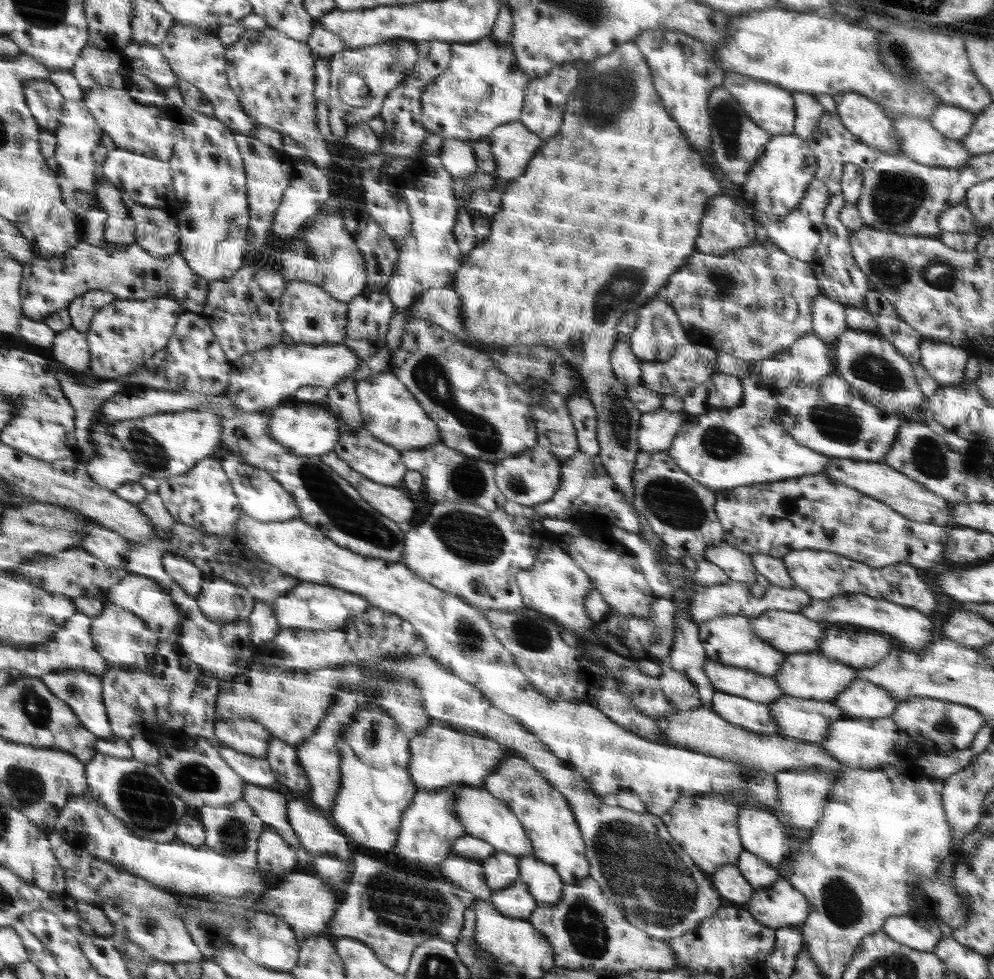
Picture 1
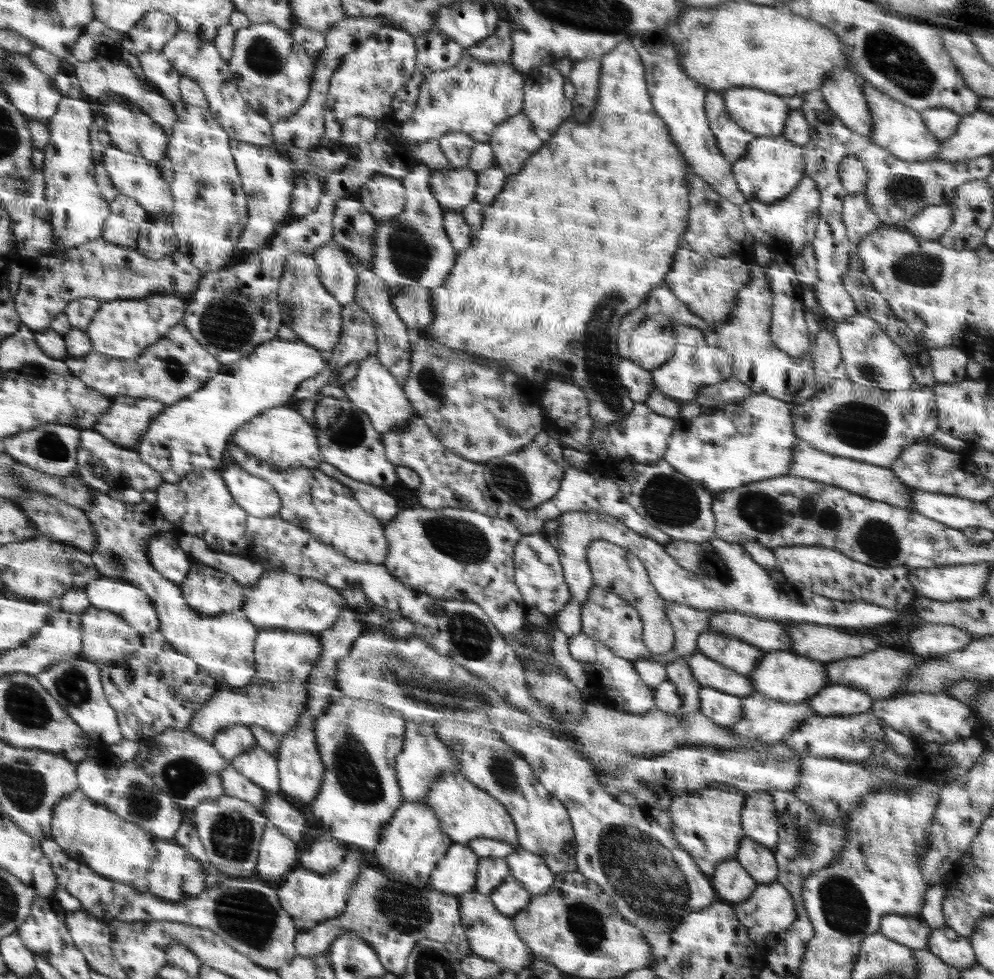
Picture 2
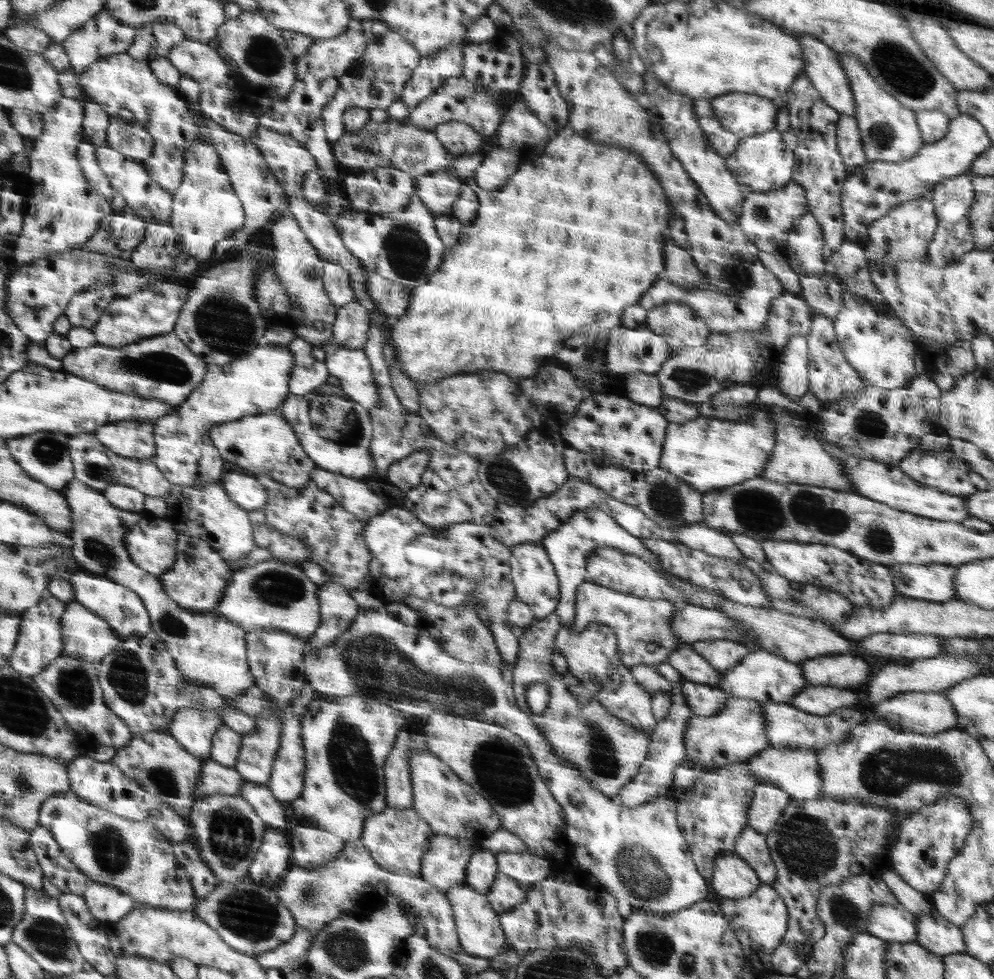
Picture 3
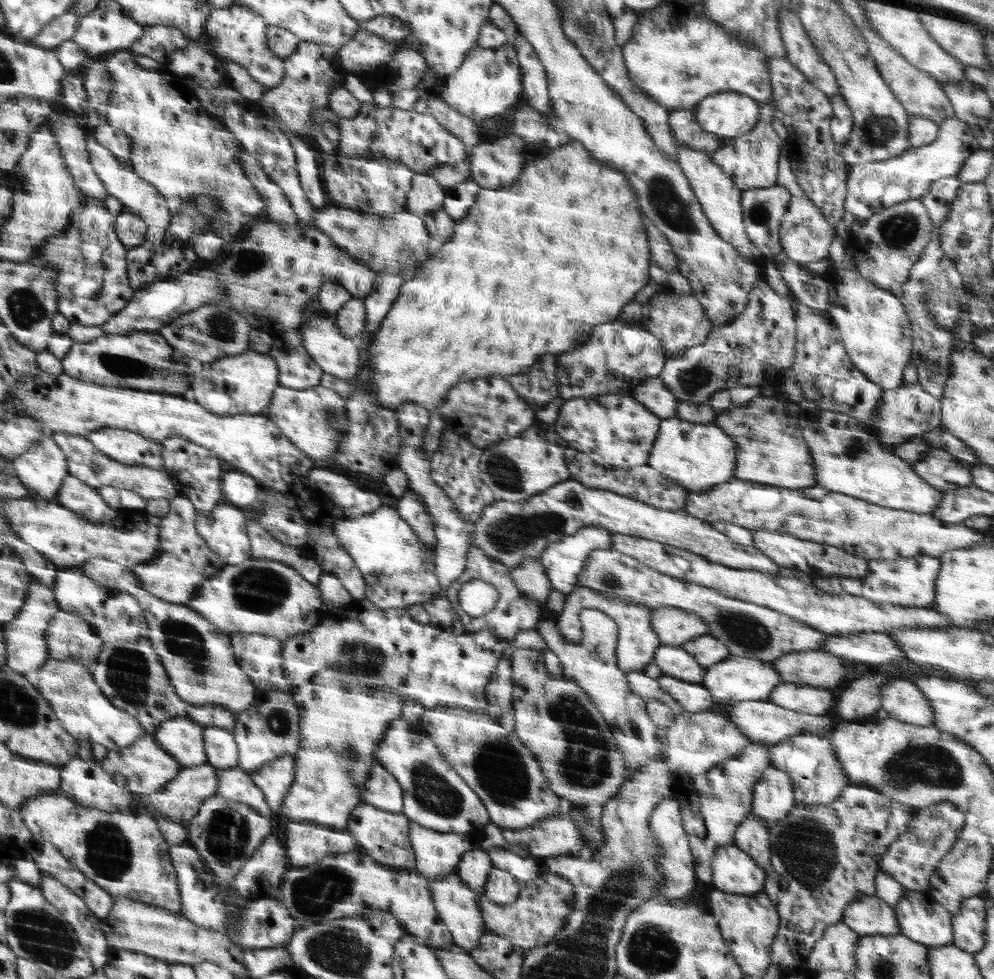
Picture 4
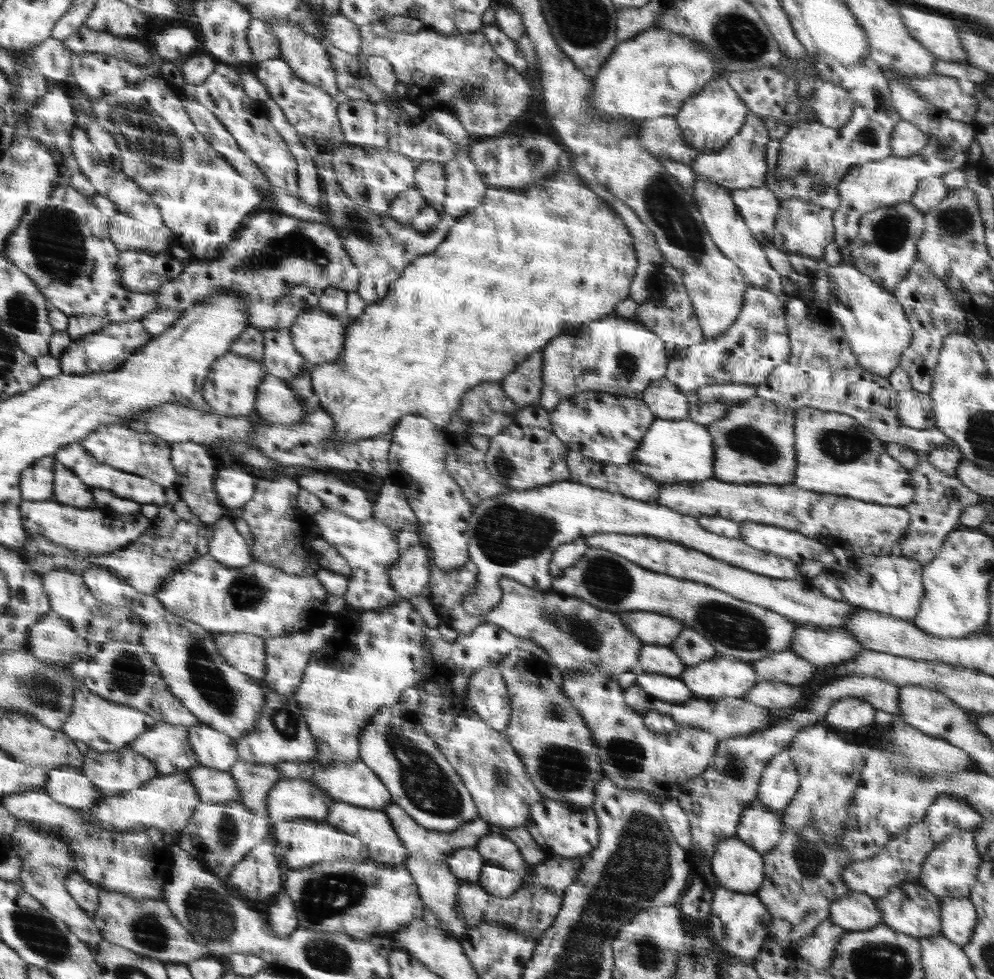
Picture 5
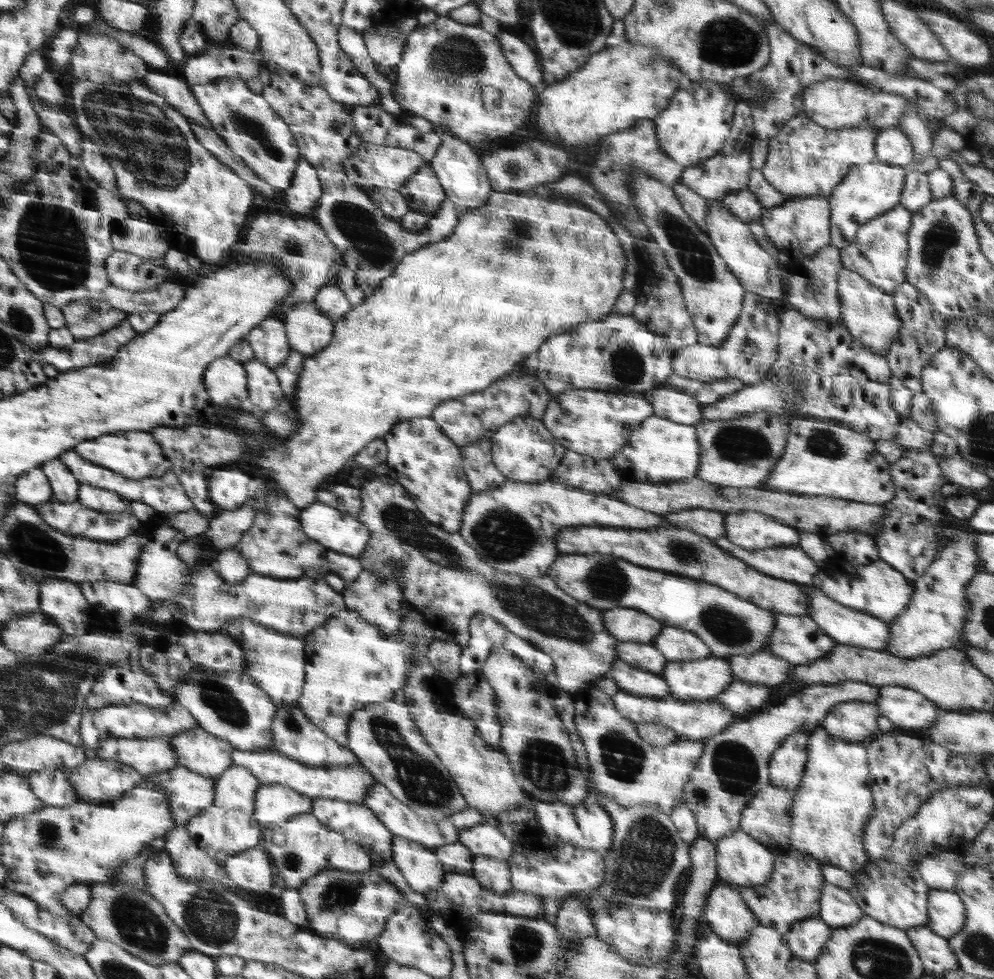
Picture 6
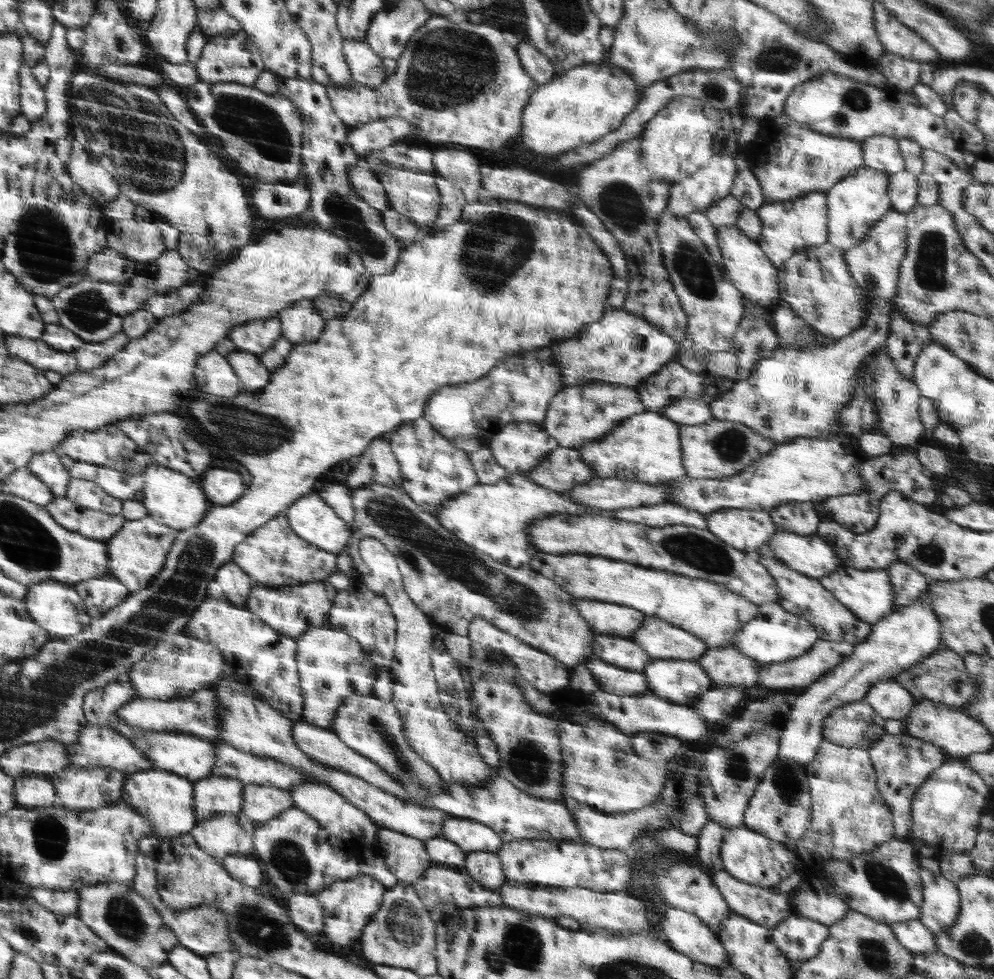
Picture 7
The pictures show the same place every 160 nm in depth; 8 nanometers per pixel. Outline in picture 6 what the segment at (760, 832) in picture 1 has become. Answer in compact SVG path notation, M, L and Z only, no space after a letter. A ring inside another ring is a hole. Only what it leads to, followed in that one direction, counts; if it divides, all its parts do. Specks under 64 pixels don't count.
M809 732L792 734L772 753L768 769L772 786L793 793L800 787L808 758L808 737Z

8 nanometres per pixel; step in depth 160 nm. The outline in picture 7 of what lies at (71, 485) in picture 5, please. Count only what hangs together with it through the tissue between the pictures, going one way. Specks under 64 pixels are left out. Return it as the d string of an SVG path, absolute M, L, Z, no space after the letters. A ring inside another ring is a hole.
M55 452L39 454L27 467L36 478L42 479L51 487L55 497L66 496L71 482L71 473L63 465L62 458Z

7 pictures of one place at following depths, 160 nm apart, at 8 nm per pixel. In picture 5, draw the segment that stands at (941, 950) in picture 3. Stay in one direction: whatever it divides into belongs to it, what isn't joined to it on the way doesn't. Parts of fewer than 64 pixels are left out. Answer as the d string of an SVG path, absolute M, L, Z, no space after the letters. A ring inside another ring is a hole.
M905 882L891 886L875 905L881 912L883 922L893 930L914 938L934 938L942 936L940 924L940 901L920 882Z

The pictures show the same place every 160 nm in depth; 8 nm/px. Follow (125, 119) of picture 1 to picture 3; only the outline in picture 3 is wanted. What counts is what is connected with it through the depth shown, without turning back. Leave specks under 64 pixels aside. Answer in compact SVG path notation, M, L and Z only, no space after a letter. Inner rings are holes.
M119 115L110 119L107 126L106 144L122 154L146 160L152 154L152 138L142 128L142 123L134 120L128 121Z

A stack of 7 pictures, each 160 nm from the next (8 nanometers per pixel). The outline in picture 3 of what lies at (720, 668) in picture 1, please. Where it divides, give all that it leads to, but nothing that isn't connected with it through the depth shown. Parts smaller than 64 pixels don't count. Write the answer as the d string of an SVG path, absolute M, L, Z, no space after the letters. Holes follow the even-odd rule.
M683 644L671 654L667 662L682 678L689 682L719 687L724 682L724 672L714 669L706 659L697 654L690 645Z

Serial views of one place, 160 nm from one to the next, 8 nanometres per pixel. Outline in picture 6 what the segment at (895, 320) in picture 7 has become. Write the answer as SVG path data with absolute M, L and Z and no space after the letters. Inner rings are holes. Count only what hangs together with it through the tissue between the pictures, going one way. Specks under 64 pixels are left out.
M906 280L894 292L893 301L902 323L898 338L890 345L885 357L894 379L900 379L913 394L920 394L923 392L922 369L941 348L945 347L945 332L949 322L938 314L936 309L932 309L928 299L918 288Z

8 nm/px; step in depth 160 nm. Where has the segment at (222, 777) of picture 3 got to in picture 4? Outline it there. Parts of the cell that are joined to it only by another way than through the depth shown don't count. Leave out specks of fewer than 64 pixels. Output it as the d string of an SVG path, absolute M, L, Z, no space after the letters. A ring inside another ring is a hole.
M208 762L200 766L185 768L174 781L170 782L166 789L160 790L156 794L140 795L140 805L136 808L135 813L145 811L154 816L154 812L161 812L161 814L169 816L174 822L188 827L192 817L199 812L200 805L203 805L208 798L218 794L219 782L218 769Z

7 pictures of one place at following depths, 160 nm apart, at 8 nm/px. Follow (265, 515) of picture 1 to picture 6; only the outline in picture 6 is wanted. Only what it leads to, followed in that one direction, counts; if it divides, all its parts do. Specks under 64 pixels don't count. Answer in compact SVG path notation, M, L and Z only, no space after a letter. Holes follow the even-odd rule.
M224 468L212 472L209 480L212 502L216 502L222 510L233 511L244 506L250 500L248 482L251 477L238 468Z

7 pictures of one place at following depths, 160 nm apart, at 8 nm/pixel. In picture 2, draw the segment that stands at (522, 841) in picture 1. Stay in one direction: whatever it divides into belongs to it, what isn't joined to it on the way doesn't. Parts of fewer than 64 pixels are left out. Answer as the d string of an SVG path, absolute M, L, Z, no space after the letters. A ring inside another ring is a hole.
M459 772L444 773L435 783L431 793L422 802L434 811L444 834L453 842L466 845L475 838L493 838L511 844L515 850L520 848L512 817L498 799L474 786Z

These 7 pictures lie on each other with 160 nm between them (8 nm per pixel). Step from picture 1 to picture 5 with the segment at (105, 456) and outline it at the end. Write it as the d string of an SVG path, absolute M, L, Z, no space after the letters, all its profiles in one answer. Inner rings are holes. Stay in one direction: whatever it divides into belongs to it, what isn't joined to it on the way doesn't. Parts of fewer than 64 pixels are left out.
M80 441L60 448L55 458L58 464L62 464L69 471L75 472L84 483L87 483L94 490L112 490L119 497L130 498L142 505L146 503L162 506L167 502L167 489L164 486L160 486L160 483L152 482L151 479L144 478L143 475L128 473L127 471L118 470L108 463L96 461L95 456L92 456L91 452Z

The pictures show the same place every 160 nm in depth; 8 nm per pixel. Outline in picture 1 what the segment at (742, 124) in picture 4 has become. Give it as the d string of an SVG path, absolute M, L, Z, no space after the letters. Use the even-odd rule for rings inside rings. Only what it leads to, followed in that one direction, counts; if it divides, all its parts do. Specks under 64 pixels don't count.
M733 70L725 73L723 87L740 103L743 110L752 122L760 125L772 135L787 135L793 132L795 123L796 96L771 82L761 81L757 78L738 74Z

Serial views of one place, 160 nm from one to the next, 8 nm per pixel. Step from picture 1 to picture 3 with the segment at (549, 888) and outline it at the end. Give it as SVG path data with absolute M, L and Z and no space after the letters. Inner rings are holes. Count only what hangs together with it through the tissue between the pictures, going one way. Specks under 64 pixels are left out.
M528 851L496 853L495 857L498 859L499 872L515 878L526 889L537 882L545 881L553 873L550 860Z

